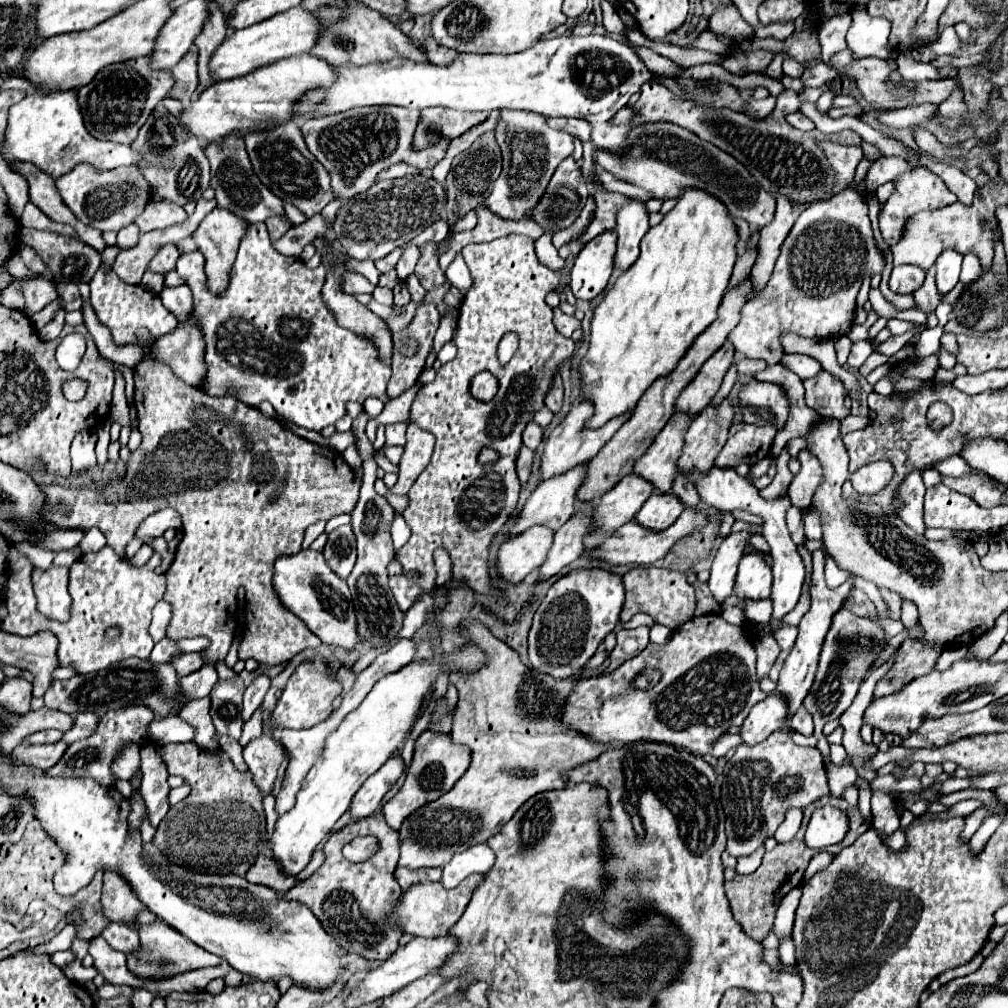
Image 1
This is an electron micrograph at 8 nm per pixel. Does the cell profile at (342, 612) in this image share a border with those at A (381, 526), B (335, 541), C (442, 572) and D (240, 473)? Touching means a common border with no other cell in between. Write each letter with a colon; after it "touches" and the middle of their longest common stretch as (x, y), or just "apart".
A: touches (354, 609)
B: touches (331, 568)
C: apart
D: touches (282, 604)

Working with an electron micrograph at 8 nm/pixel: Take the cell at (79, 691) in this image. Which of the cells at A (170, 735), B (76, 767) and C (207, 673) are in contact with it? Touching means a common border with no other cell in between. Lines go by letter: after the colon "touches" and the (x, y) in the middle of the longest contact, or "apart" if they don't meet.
A: touches (165, 715)
B: touches (130, 704)
C: touches (176, 686)

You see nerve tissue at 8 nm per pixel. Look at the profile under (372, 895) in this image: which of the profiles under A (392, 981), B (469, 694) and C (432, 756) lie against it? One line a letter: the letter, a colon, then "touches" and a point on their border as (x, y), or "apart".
A: touches (391, 954)
B: touches (399, 847)
C: touches (387, 822)

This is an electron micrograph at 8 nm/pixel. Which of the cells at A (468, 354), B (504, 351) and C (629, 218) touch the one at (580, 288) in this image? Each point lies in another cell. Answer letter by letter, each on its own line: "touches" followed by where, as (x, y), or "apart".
A: touches (572, 268)
B: apart
C: touches (615, 246)

